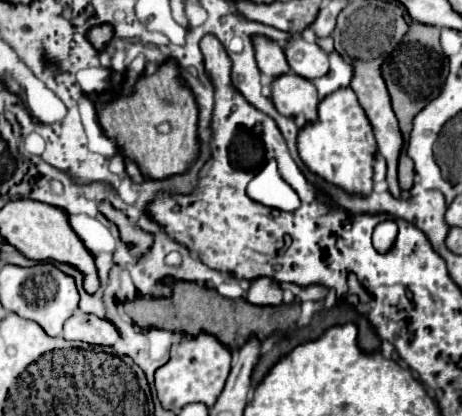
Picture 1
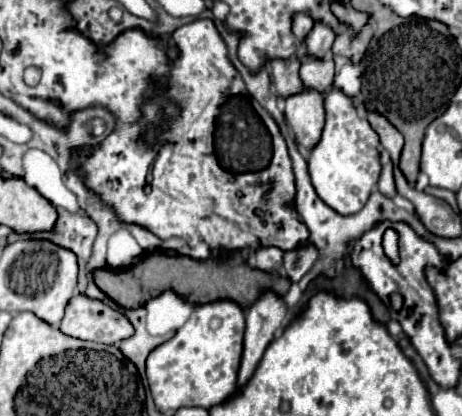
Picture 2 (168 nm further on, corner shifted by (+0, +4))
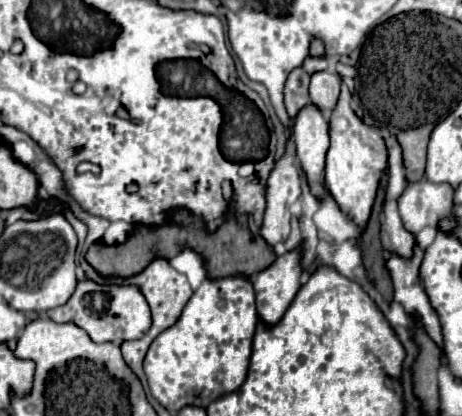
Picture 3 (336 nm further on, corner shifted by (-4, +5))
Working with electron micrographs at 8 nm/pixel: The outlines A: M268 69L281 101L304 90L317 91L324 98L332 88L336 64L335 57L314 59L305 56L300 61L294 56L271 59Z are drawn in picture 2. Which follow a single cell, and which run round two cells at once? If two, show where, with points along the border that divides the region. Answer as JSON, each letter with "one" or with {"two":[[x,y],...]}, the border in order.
{"A":{"two":[[300,61],[299,78],[304,89]]}}

